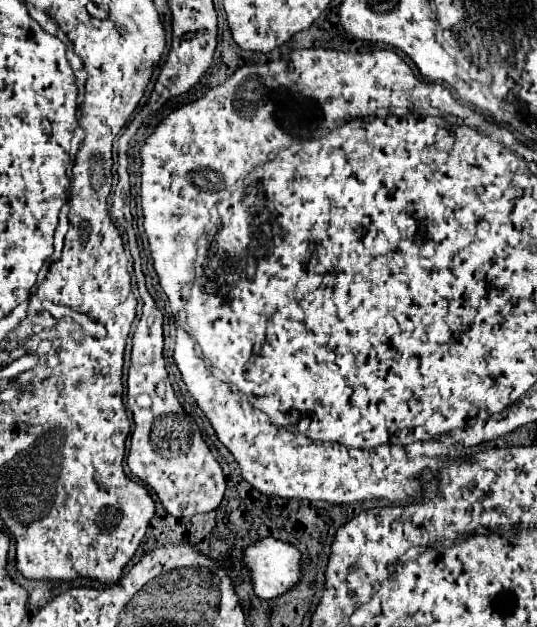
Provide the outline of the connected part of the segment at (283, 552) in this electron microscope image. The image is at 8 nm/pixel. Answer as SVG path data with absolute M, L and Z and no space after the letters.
M263 538L245 548L243 566L251 572L251 584L253 584L255 594L259 598L269 600L269 598L281 596L285 590L297 584L301 576L301 552L287 542L281 542L275 538Z

